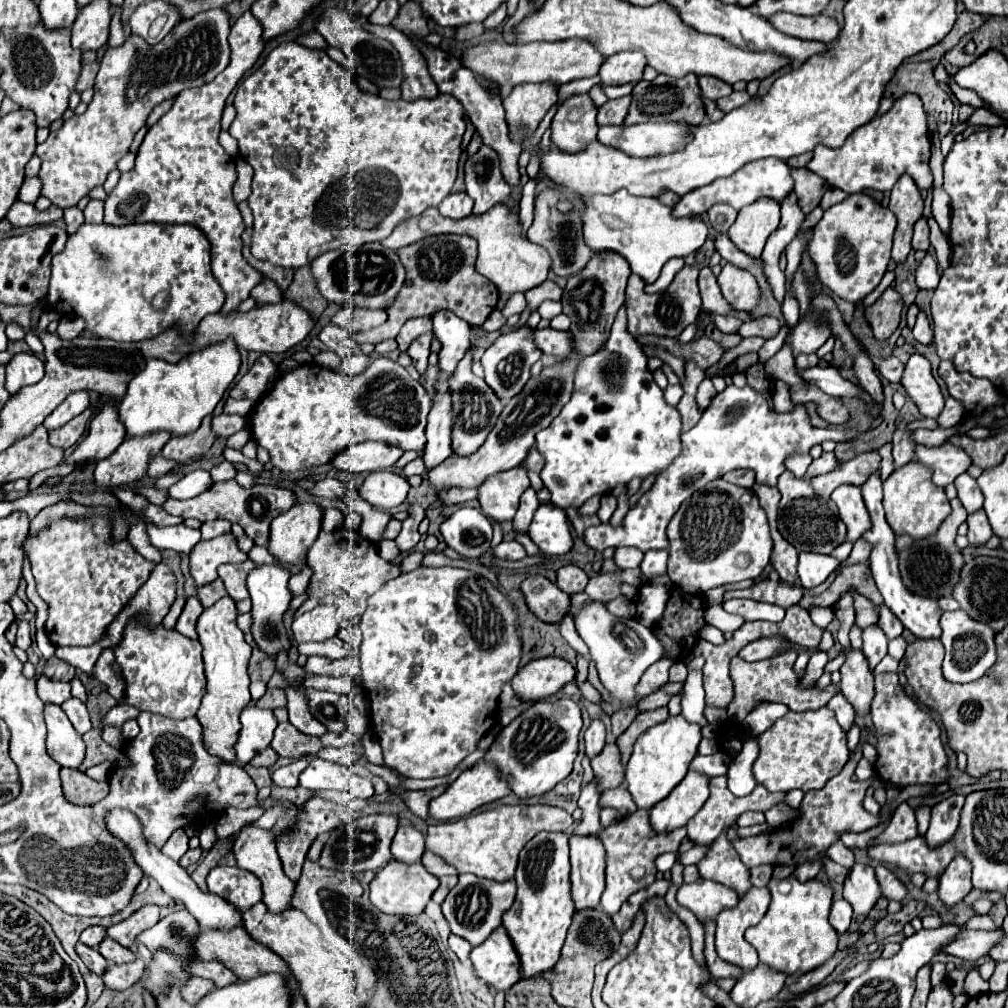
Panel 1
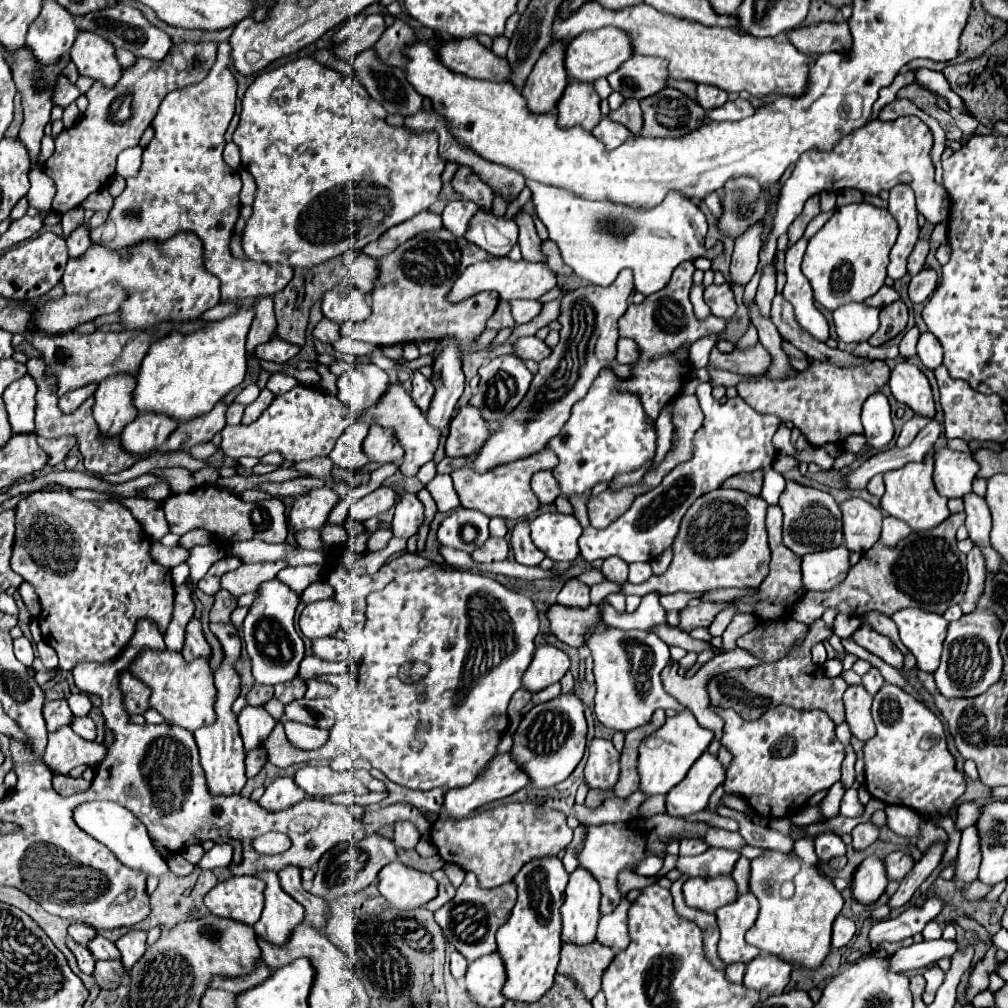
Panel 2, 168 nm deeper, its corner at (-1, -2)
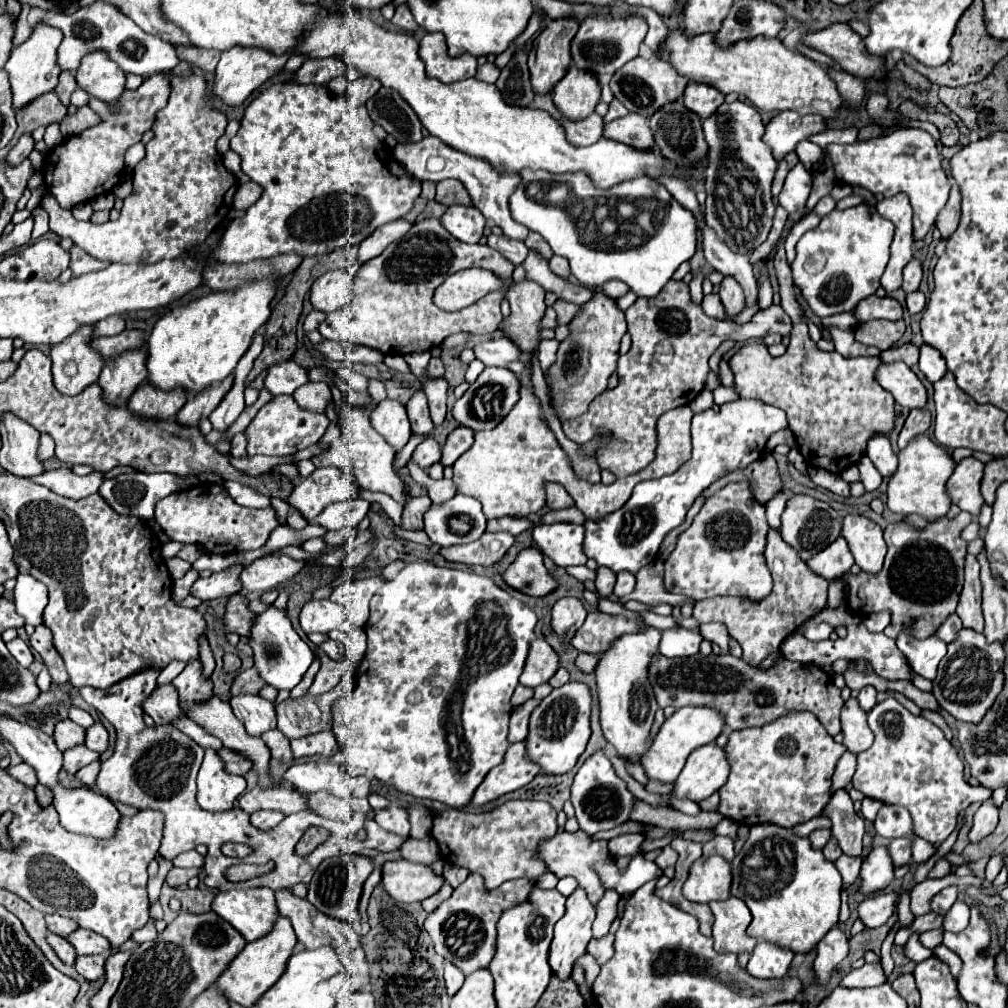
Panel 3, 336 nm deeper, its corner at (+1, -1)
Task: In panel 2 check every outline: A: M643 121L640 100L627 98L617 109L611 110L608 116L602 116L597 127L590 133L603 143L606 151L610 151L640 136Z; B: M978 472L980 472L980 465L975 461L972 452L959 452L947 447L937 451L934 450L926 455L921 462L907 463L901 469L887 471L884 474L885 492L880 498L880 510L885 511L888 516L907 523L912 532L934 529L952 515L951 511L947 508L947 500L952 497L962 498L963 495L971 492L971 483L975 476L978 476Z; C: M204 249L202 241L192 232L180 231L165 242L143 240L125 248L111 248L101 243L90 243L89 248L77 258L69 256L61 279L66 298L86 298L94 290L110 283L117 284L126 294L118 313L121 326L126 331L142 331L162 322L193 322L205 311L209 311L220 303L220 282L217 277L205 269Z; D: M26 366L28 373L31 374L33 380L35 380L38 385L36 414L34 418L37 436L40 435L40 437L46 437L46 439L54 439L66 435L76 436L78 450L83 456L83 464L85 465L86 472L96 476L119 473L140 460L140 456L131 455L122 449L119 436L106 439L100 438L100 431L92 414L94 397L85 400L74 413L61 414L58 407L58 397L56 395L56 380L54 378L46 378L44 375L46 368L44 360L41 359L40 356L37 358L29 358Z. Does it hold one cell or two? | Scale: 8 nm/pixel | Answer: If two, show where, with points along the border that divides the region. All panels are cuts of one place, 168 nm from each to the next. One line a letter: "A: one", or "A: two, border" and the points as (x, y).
A: two, border (607, 116), (624, 124), (635, 135)
B: two, border (933, 452), (933, 484), (941, 495), (948, 498)
C: one
D: one

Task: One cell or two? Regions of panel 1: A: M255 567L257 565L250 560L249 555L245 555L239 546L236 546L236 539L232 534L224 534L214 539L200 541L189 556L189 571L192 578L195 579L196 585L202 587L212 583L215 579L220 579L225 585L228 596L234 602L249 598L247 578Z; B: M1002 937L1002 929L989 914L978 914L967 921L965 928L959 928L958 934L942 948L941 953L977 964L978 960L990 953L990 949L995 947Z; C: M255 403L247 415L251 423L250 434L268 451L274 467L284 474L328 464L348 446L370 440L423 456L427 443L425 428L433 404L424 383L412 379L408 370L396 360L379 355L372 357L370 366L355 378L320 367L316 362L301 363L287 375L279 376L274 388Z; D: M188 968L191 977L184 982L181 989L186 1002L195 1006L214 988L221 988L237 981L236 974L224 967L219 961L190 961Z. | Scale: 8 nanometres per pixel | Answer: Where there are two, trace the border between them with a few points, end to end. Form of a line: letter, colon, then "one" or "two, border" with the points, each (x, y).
A: two, border (249, 558), (245, 558), (242, 561), (220, 564), (216, 570), (219, 578)
B: two, border (965, 928), (982, 930), (998, 928)
C: one
D: two, border (191, 976), (197, 975), (207, 978), (215, 987)

